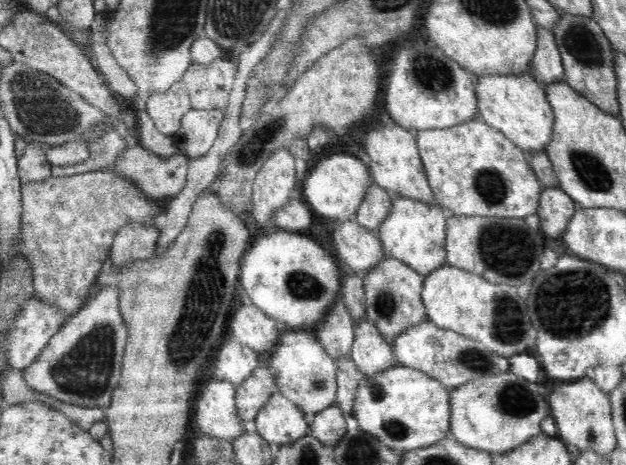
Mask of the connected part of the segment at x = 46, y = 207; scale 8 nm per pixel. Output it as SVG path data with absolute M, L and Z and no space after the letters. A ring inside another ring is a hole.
M92 170L73 176L50 176L42 181L24 182L22 192L22 225L20 225L20 250L33 273L34 295L40 302L58 308L66 318L76 316L88 303L102 265L111 257L110 247L116 233L126 223L155 225L165 213L162 202L146 196L130 178L116 174L116 170Z

